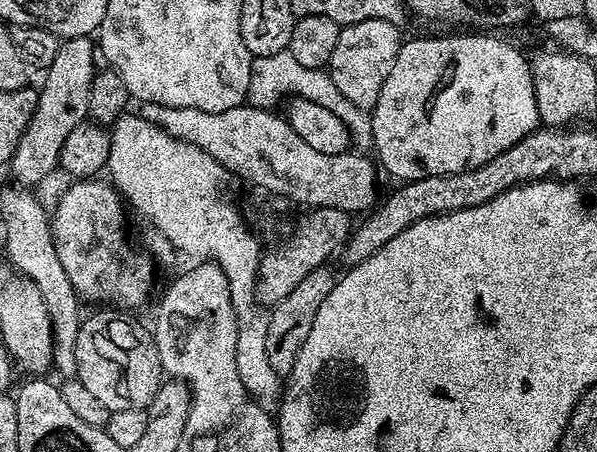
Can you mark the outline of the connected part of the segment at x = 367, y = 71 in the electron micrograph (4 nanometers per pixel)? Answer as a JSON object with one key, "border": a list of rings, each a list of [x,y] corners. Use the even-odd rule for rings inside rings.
{"border":[[[361,20],[340,29],[337,48],[333,48],[329,73],[333,84],[337,84],[337,92],[361,112],[374,110],[377,96],[381,96],[381,84],[385,84],[385,76],[389,76],[393,60],[397,60],[401,45],[399,29],[396,23],[385,20]]]}

